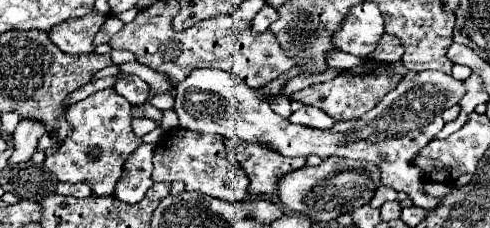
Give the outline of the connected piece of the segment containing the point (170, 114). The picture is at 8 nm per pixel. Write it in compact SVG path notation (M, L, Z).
M167 109L163 111L163 119L161 119L161 129L163 131L171 131L171 129L177 129L179 127L179 119L177 119L177 113L173 109Z

